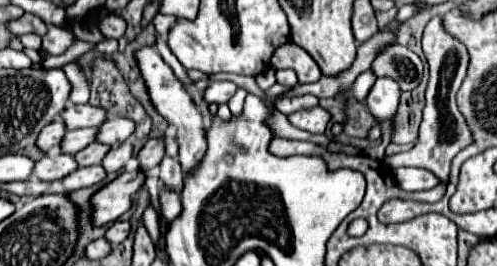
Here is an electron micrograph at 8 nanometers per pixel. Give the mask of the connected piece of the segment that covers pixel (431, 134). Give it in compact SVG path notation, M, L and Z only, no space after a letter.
M432 18L430 24L424 30L422 36L422 50L430 66L430 78L426 86L426 106L424 106L424 120L420 124L420 136L418 142L412 150L391 156L385 155L383 162L391 169L400 167L428 168L434 172L440 180L448 180L450 174L450 162L452 158L472 142L470 130L464 122L464 116L458 112L456 106L456 92L466 76L468 68L468 52L462 42L452 38L450 34L444 32L442 20Z

